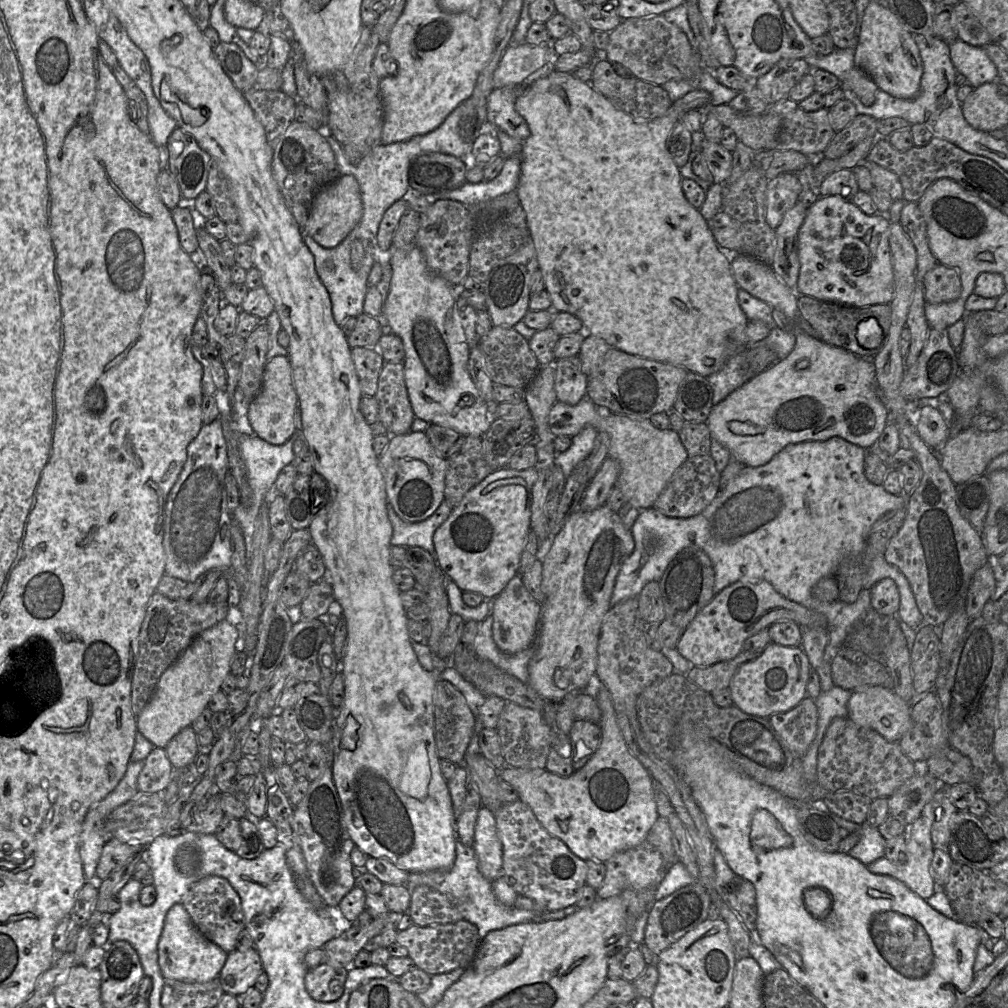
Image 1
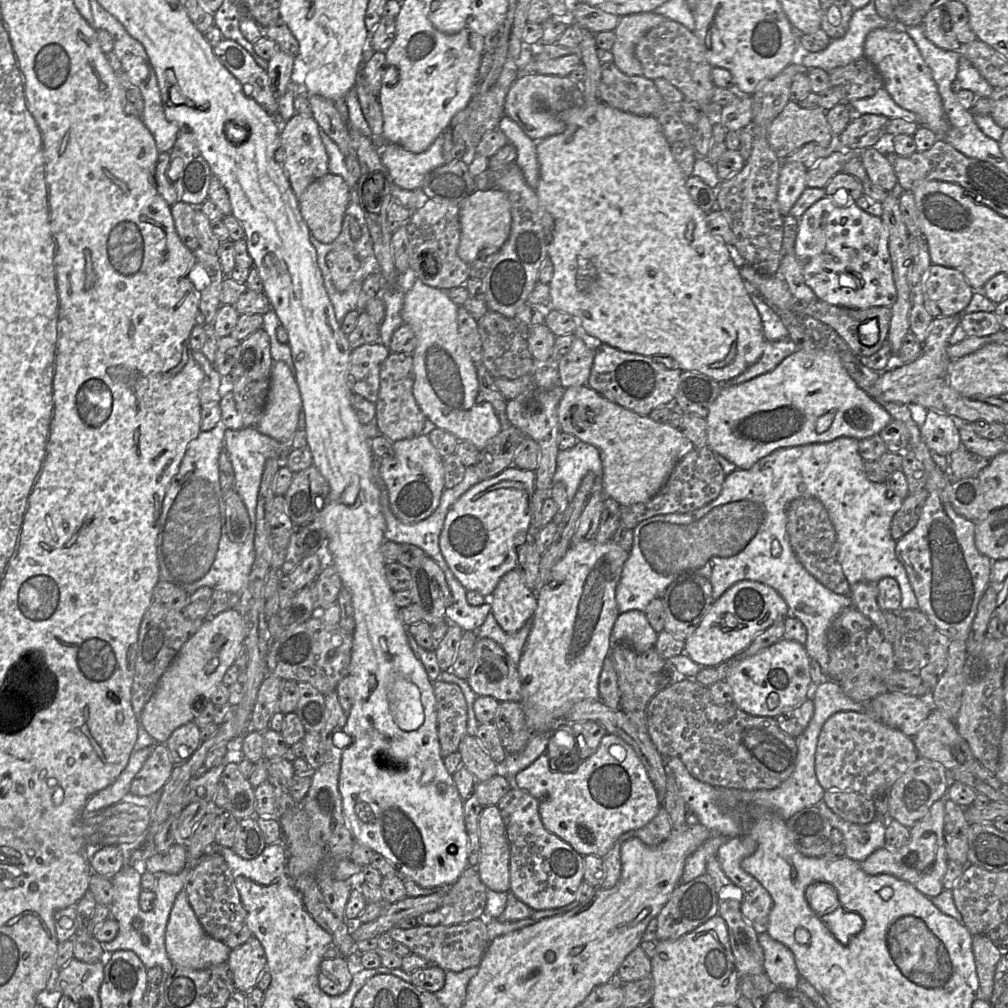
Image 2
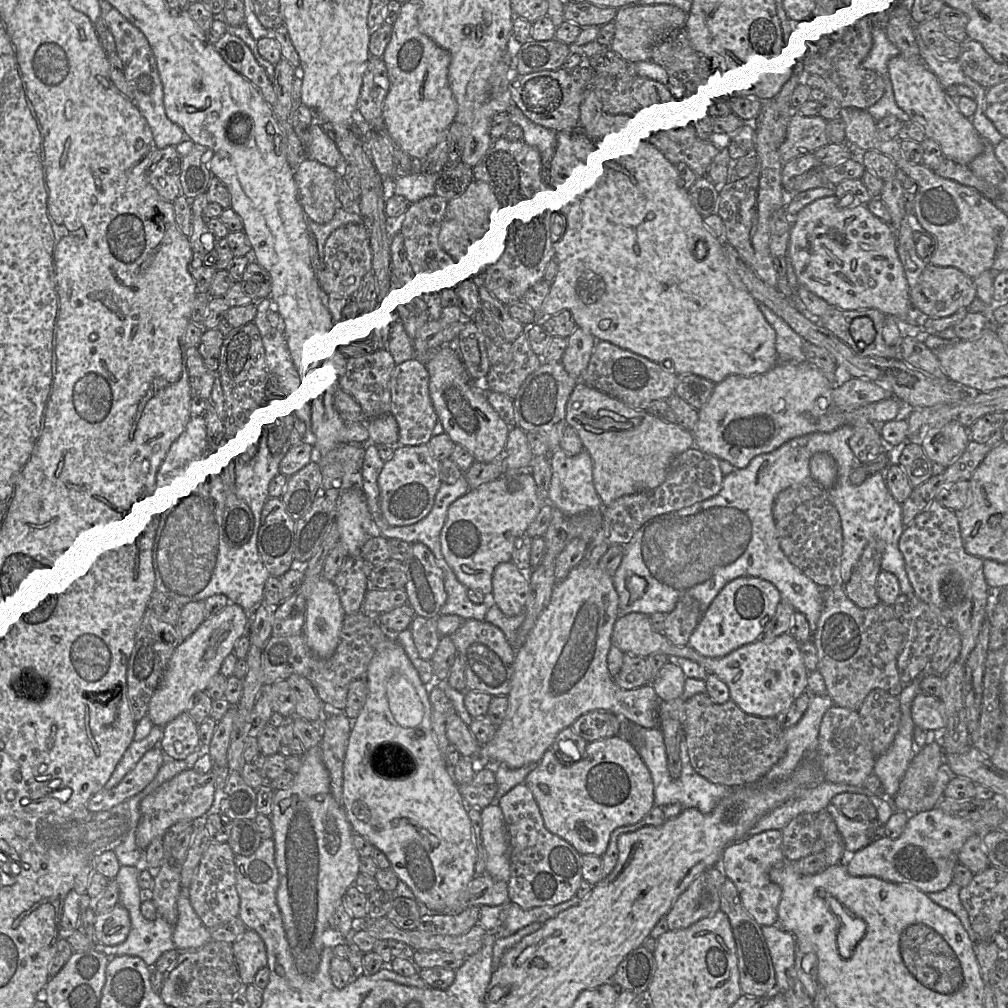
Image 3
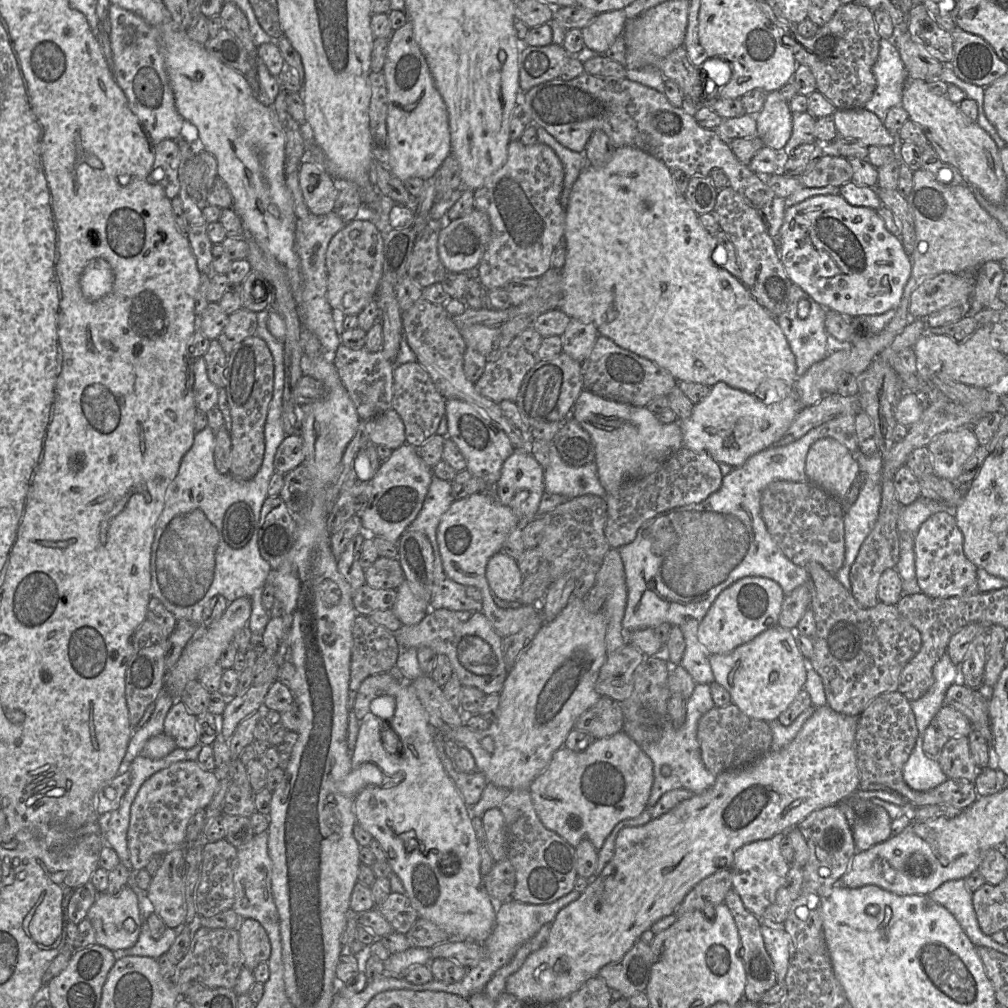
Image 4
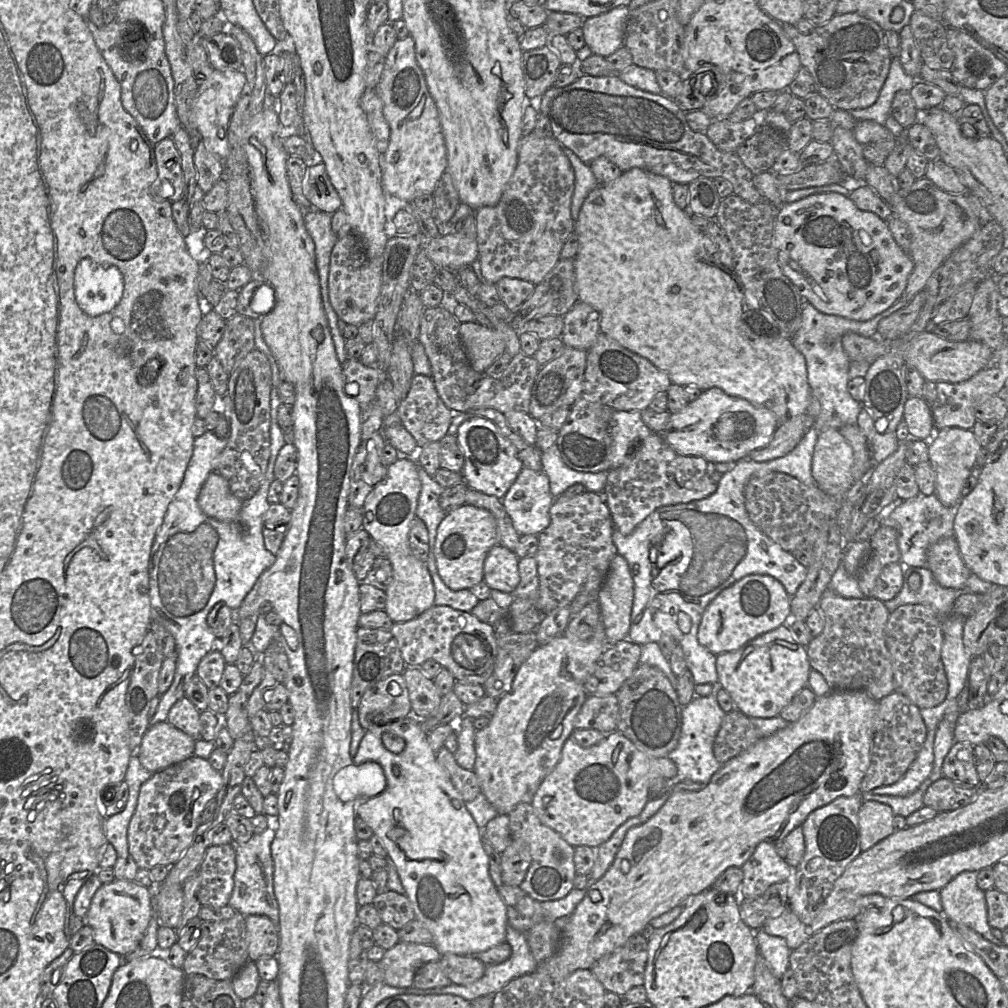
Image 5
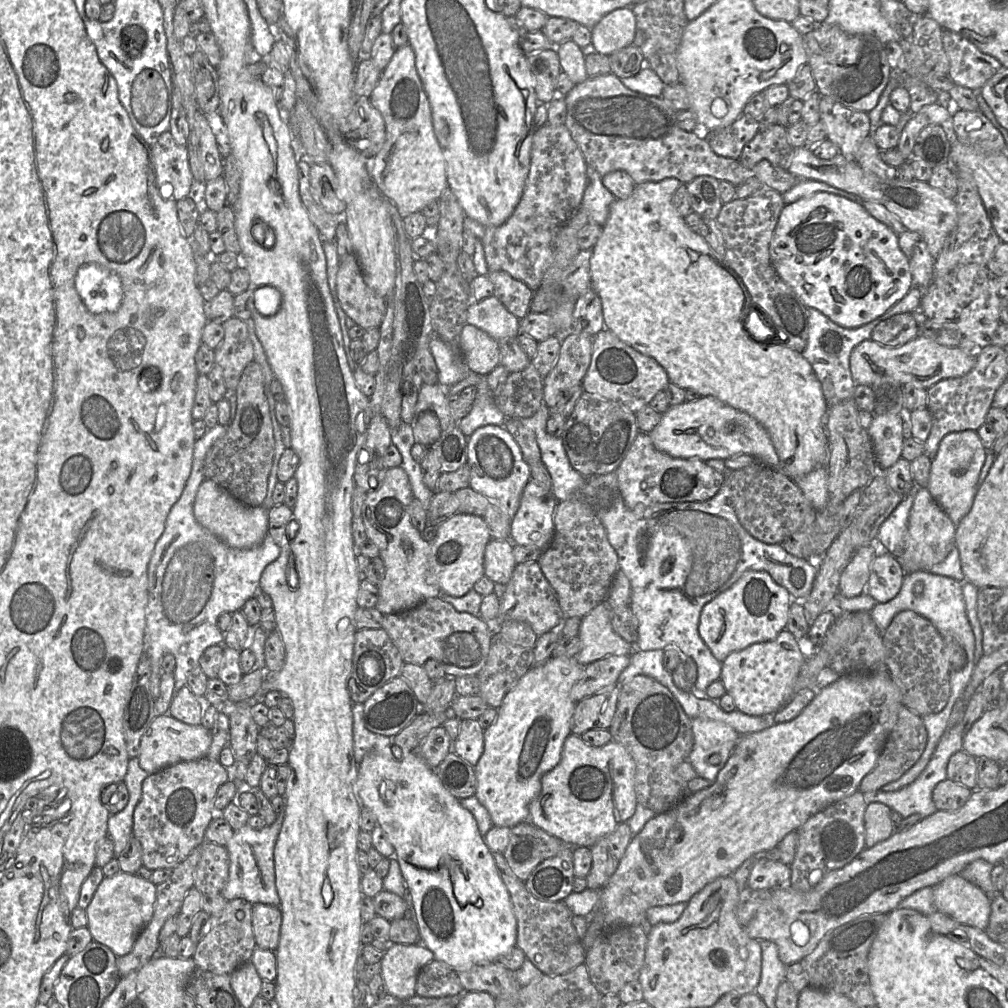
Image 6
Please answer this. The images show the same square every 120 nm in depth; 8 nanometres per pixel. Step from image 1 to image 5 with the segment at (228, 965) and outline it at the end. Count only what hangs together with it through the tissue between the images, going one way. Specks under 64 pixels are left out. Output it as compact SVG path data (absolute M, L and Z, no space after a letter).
M246 916L246 940L250 961L276 956L279 947L278 927L267 916Z

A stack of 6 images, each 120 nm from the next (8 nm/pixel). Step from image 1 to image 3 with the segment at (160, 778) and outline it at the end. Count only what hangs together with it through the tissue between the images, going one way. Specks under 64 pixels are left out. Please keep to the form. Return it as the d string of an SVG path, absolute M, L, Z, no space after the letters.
M160 747L148 751L121 782L110 790L106 790L102 801L97 805L92 798L89 810L93 812L107 811L127 799L137 795L149 785L165 761L165 754Z

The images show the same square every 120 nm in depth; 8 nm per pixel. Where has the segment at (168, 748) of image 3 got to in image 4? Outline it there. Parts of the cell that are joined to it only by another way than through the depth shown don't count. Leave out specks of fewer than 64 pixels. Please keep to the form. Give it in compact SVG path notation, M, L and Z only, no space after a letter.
M176 700L165 718L163 733L174 739L177 748L191 749L199 743L197 717Z

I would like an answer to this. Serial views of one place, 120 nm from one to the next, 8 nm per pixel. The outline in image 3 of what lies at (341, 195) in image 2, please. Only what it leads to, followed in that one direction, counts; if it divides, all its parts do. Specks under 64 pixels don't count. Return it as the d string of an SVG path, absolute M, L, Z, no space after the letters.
M307 158L301 161L294 180L299 203L311 221L325 224L337 209L344 209L336 195L335 170Z

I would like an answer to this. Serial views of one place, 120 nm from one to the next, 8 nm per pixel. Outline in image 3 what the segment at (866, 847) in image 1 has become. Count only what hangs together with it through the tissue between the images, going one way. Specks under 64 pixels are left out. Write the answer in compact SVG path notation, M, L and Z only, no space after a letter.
M828 804L825 809L835 821L844 840L846 851L849 853L855 853L866 847L881 835L883 826L880 826L878 822L863 822L849 819L832 804Z

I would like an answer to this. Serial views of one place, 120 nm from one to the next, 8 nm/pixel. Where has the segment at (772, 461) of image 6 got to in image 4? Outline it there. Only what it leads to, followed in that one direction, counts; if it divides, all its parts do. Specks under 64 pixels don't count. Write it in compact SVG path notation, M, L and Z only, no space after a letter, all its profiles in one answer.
M718 382L710 388L709 394L694 405L692 414L678 420L683 437L683 446L695 452L707 453L718 463L727 463L733 468L742 466L751 456L775 445L787 432L803 406L795 392L784 400L765 403L756 395L732 388L725 382Z

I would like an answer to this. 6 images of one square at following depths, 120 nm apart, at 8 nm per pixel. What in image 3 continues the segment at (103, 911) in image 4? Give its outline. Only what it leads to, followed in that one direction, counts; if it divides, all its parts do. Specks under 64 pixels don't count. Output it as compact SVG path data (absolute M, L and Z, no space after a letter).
M121 904L112 910L95 917L94 931L96 942L114 946L123 943L130 932L131 919L128 910Z

